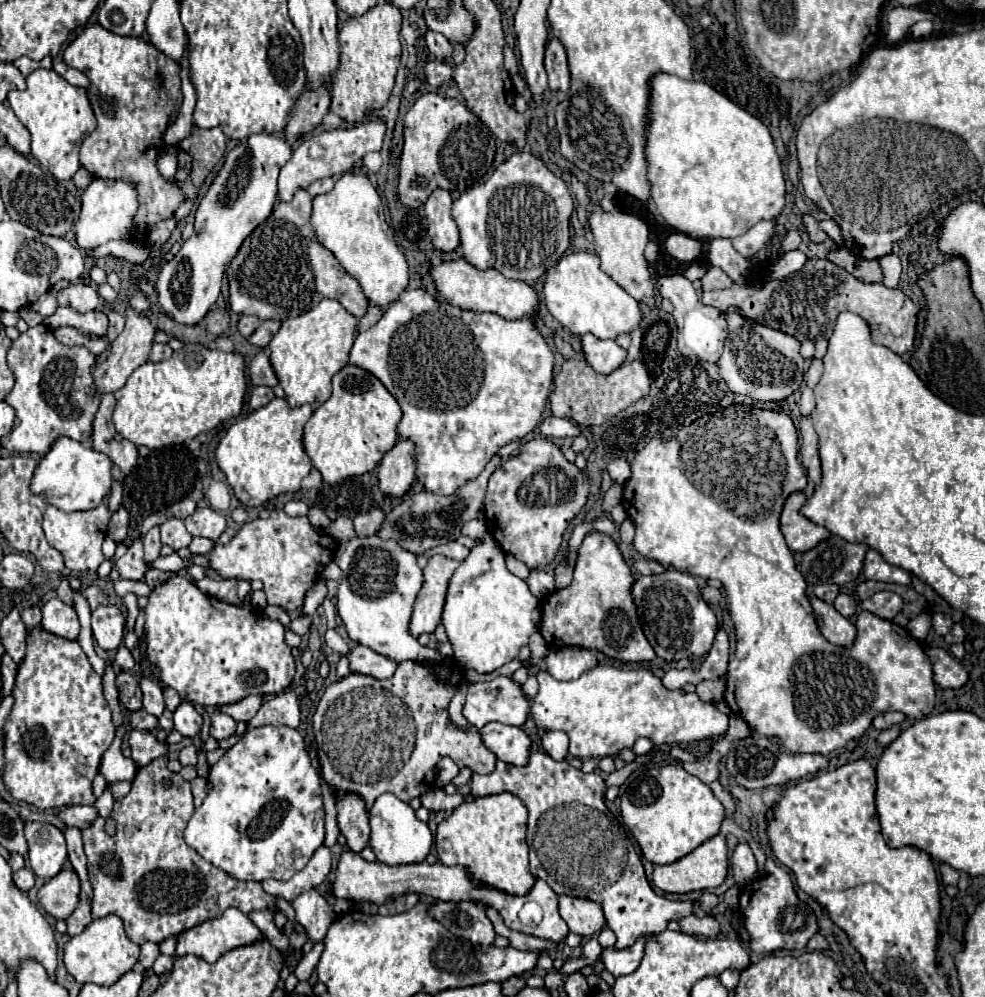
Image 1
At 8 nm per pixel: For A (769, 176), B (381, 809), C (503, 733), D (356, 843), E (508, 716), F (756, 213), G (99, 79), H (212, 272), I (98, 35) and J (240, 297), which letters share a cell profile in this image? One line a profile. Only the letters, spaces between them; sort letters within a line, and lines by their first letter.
A F
B
C
D
E
G I
H
J

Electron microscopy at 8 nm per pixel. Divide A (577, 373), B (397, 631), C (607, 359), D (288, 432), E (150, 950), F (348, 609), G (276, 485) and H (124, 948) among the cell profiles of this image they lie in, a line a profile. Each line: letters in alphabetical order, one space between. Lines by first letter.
A
B F
C
D G
E
H

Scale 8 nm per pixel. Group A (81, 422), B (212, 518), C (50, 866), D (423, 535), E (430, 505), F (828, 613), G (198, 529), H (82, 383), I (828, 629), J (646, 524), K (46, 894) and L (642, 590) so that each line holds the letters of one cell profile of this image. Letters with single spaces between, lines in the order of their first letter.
A H
B G
C
D E
F I
J
K
L

